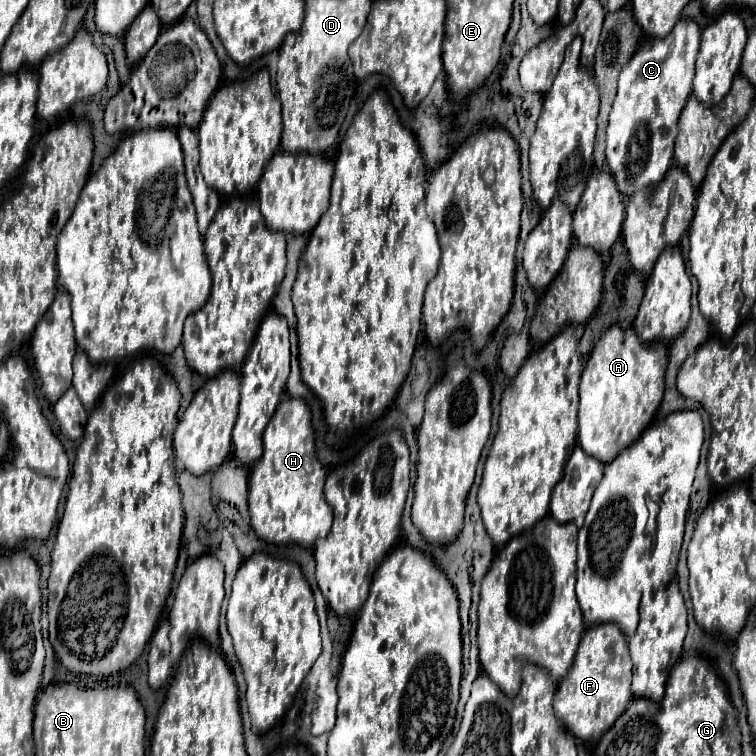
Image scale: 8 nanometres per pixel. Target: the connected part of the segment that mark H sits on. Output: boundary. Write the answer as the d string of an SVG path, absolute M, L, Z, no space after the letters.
M284 399L264 431L262 457L252 463L248 475L248 511L260 539L270 543L298 543L312 547L320 535L328 535L332 507L324 499L326 469L316 457L312 413L304 399Z

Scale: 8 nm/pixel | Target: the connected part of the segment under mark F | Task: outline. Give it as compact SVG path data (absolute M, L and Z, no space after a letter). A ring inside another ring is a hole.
M602 623L602 625L592 625L584 631L574 663L566 677L560 681L556 697L554 697L554 711L560 723L572 731L578 739L582 741L596 741L604 735L608 727L624 713L624 707L632 701L632 691L630 691L630 681L632 681L632 659L628 655L628 639L616 627L616 623Z

